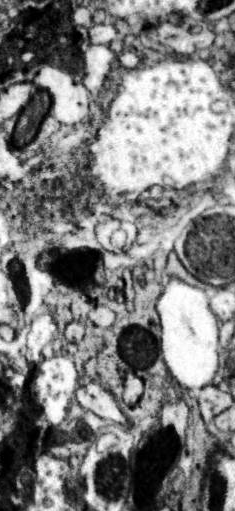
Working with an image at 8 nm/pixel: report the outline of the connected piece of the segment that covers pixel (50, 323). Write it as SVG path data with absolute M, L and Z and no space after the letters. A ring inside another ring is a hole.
M42 314L36 322L32 322L28 338L26 338L26 348L44 348L56 332L54 318L50 314Z

